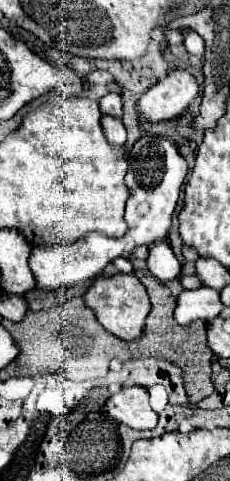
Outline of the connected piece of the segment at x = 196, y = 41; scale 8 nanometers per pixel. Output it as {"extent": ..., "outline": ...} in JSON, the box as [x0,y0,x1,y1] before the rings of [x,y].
{"extent":[183,31,205,57],"outline":[[[185,31],[183,33],[183,45],[185,45],[185,49],[191,53],[191,55],[197,55],[197,57],[203,57],[203,49],[205,49],[205,45],[203,45],[203,39],[195,33],[195,31]]]}

